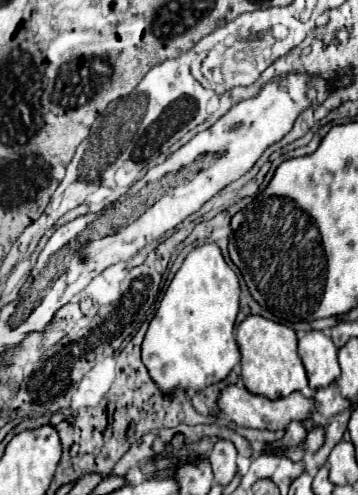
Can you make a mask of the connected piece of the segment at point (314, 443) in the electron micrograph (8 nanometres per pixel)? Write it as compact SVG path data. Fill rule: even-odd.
M312 427L308 433L306 433L306 439L304 439L304 451L306 453L316 453L322 445L324 445L324 427Z

